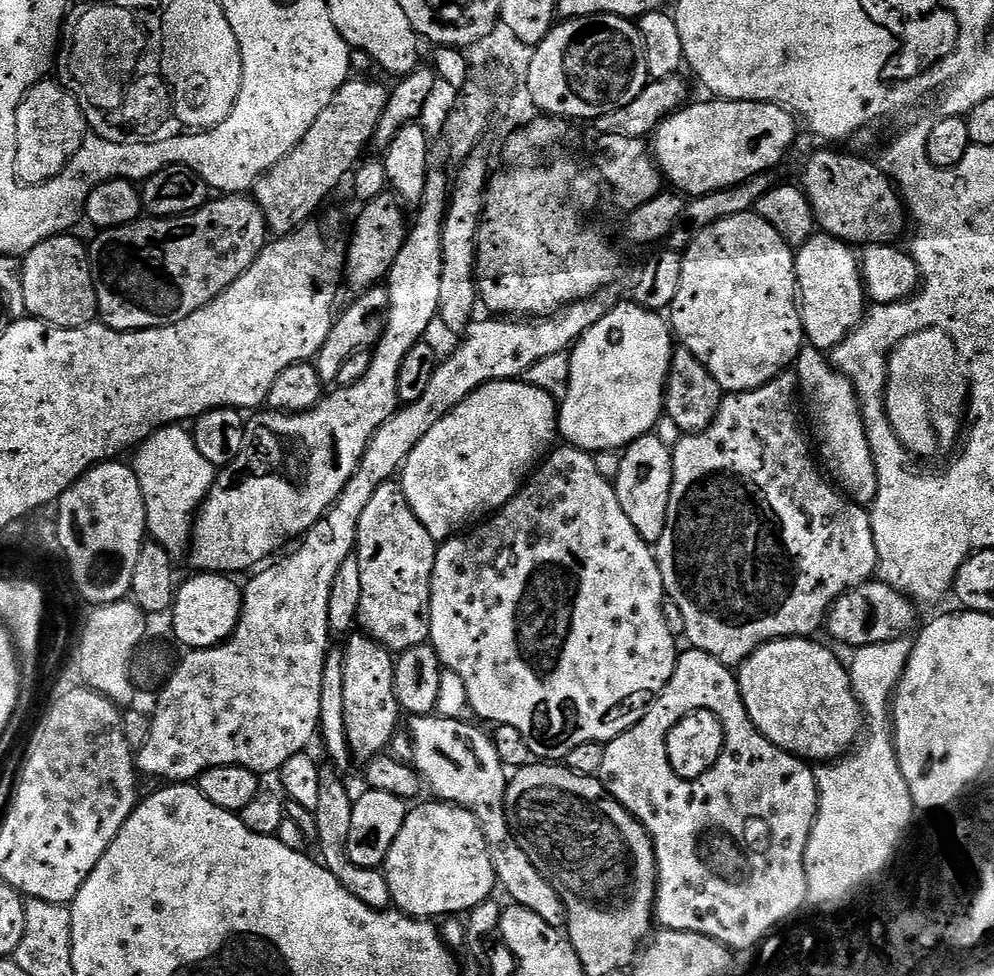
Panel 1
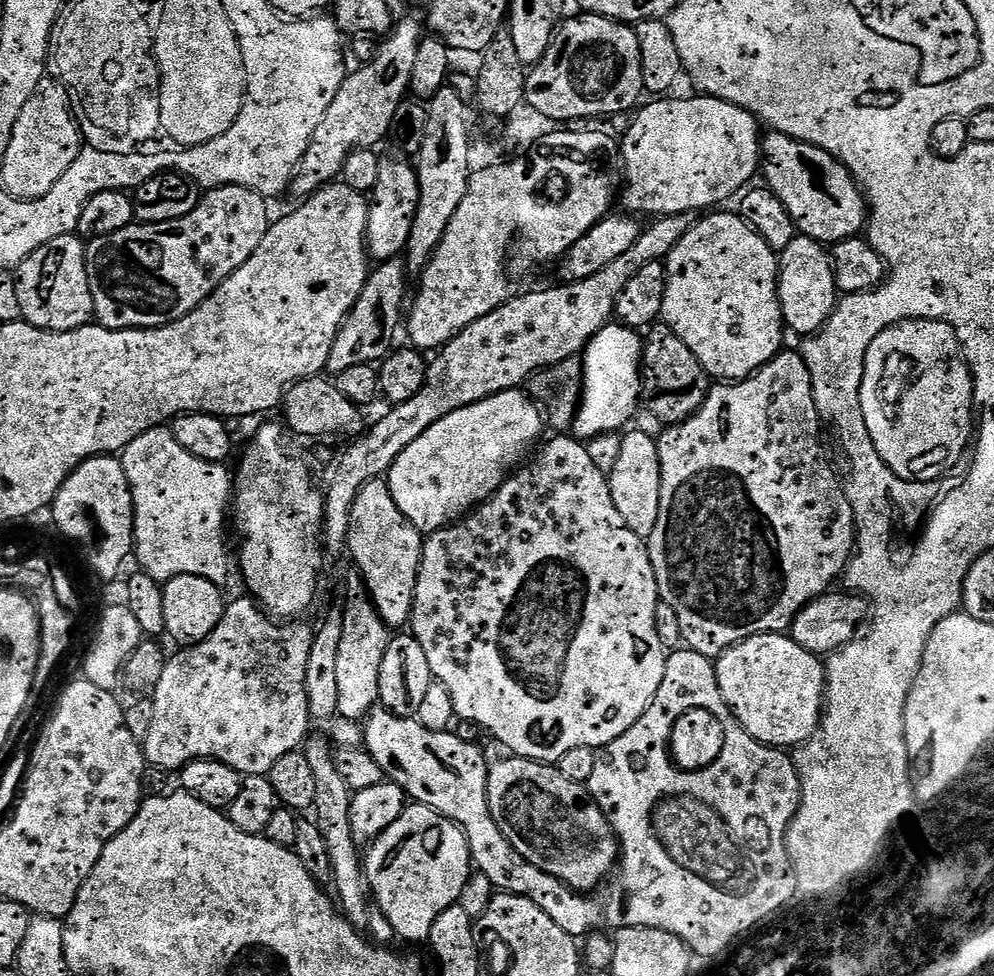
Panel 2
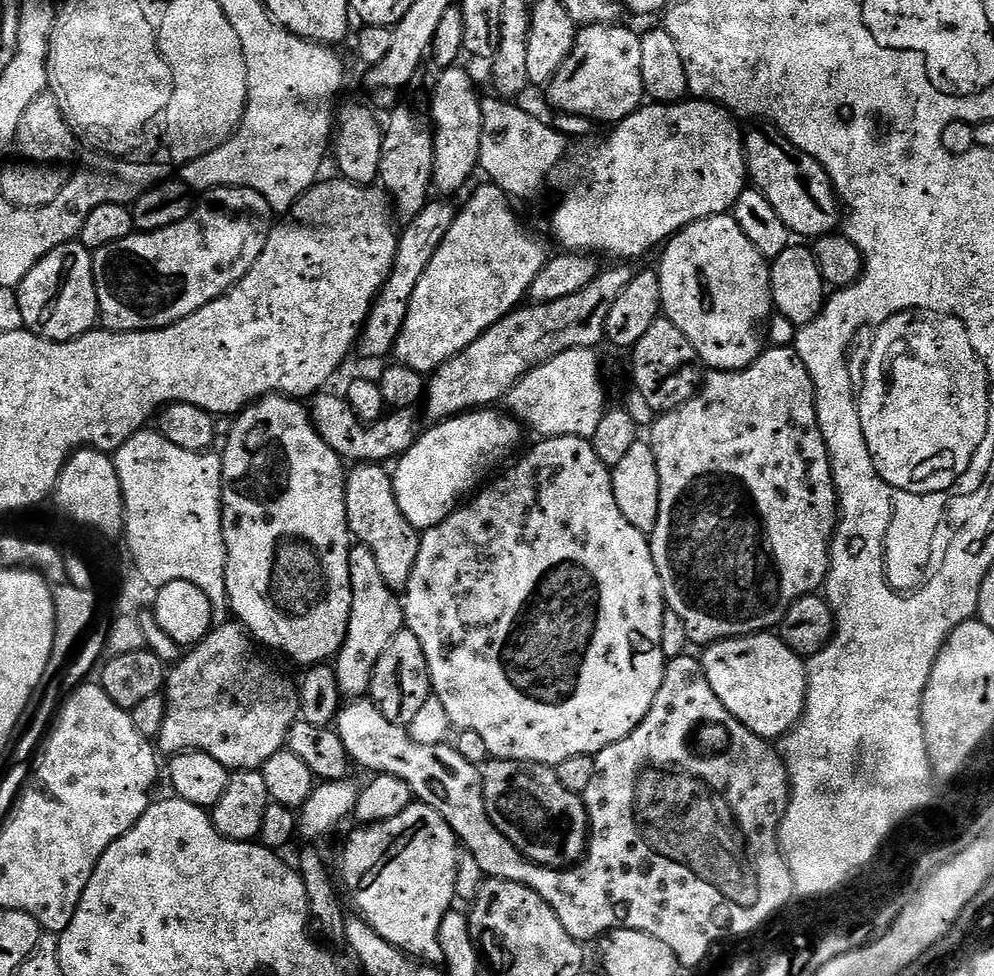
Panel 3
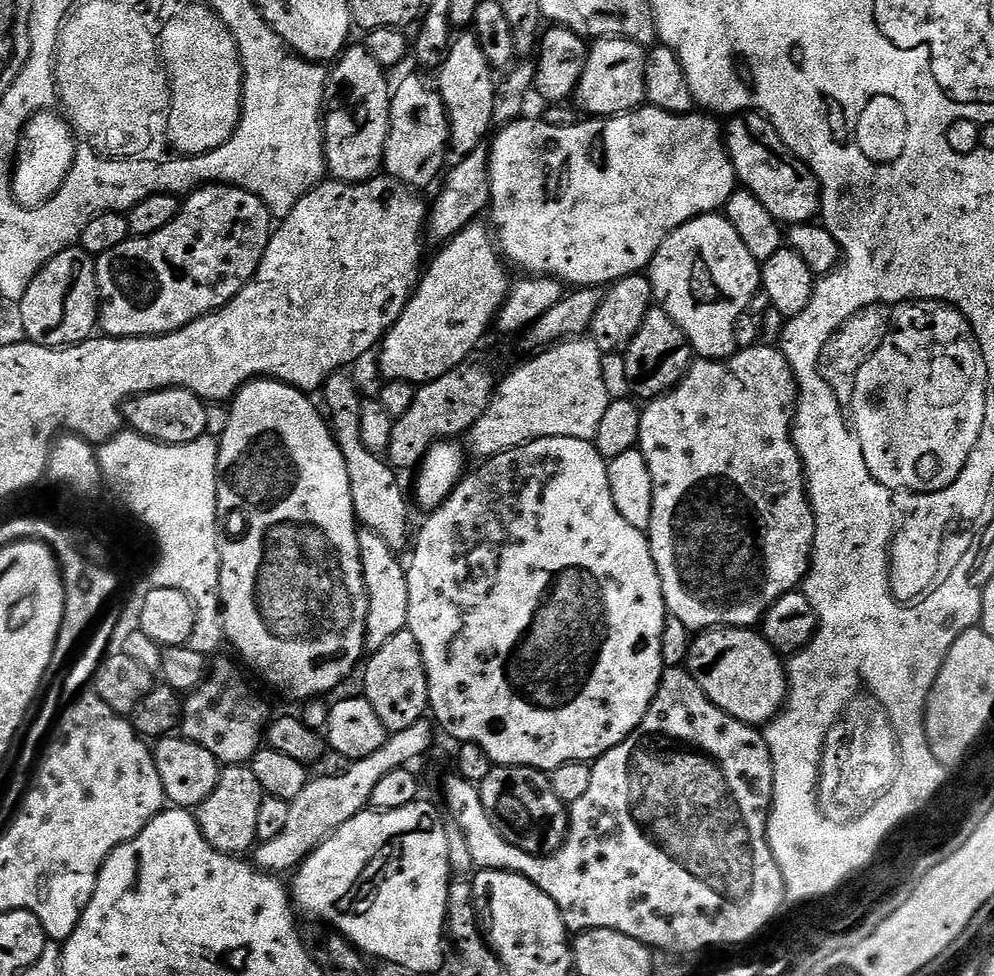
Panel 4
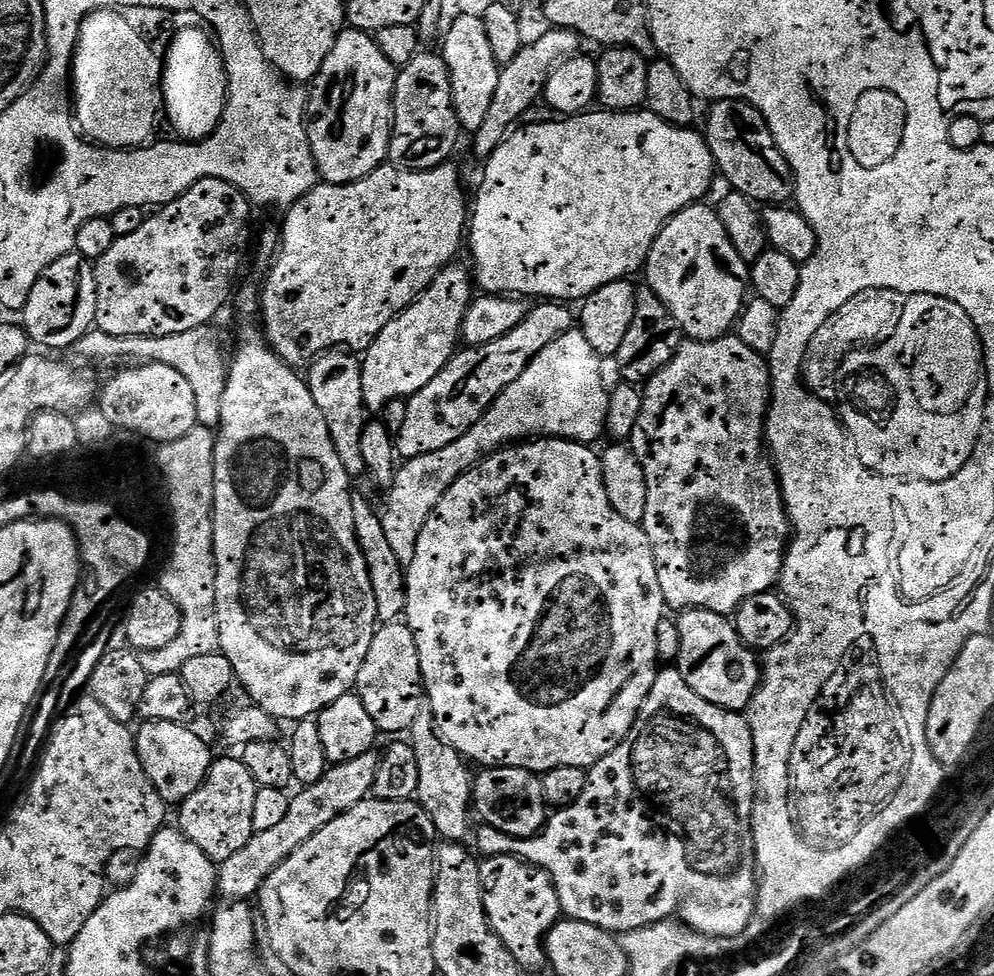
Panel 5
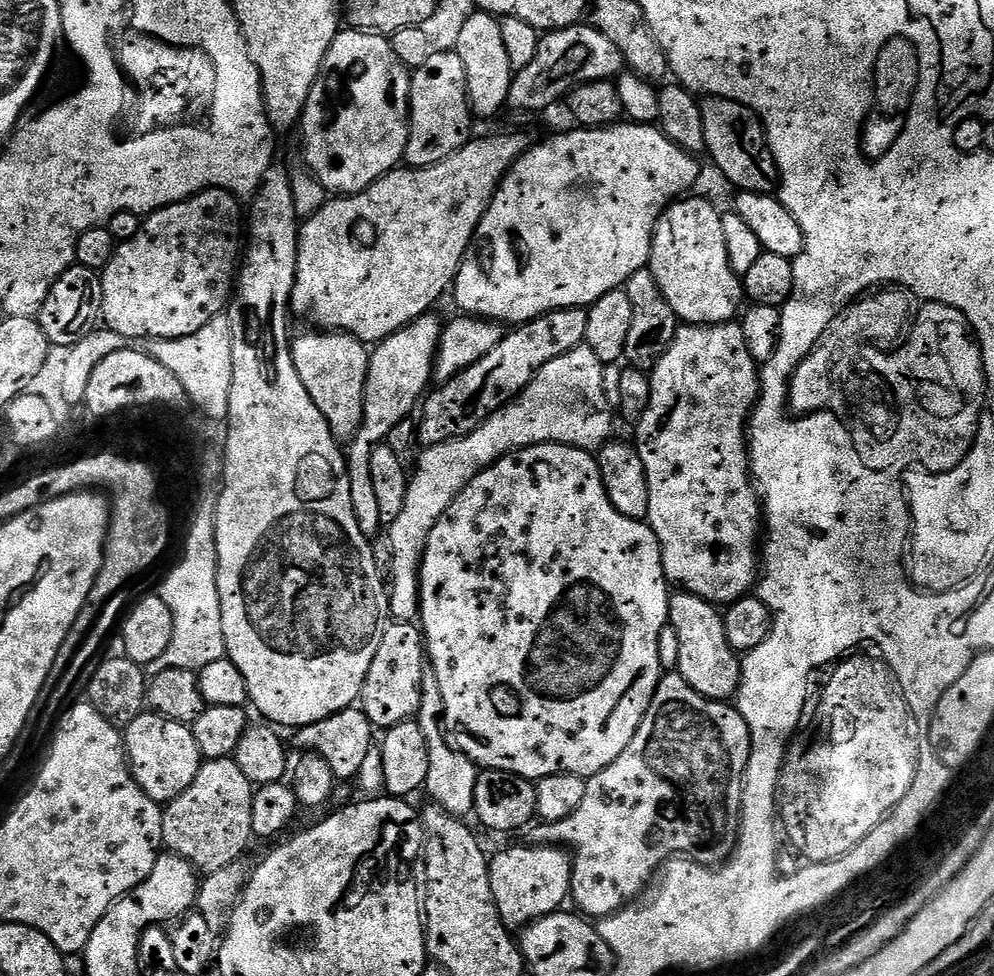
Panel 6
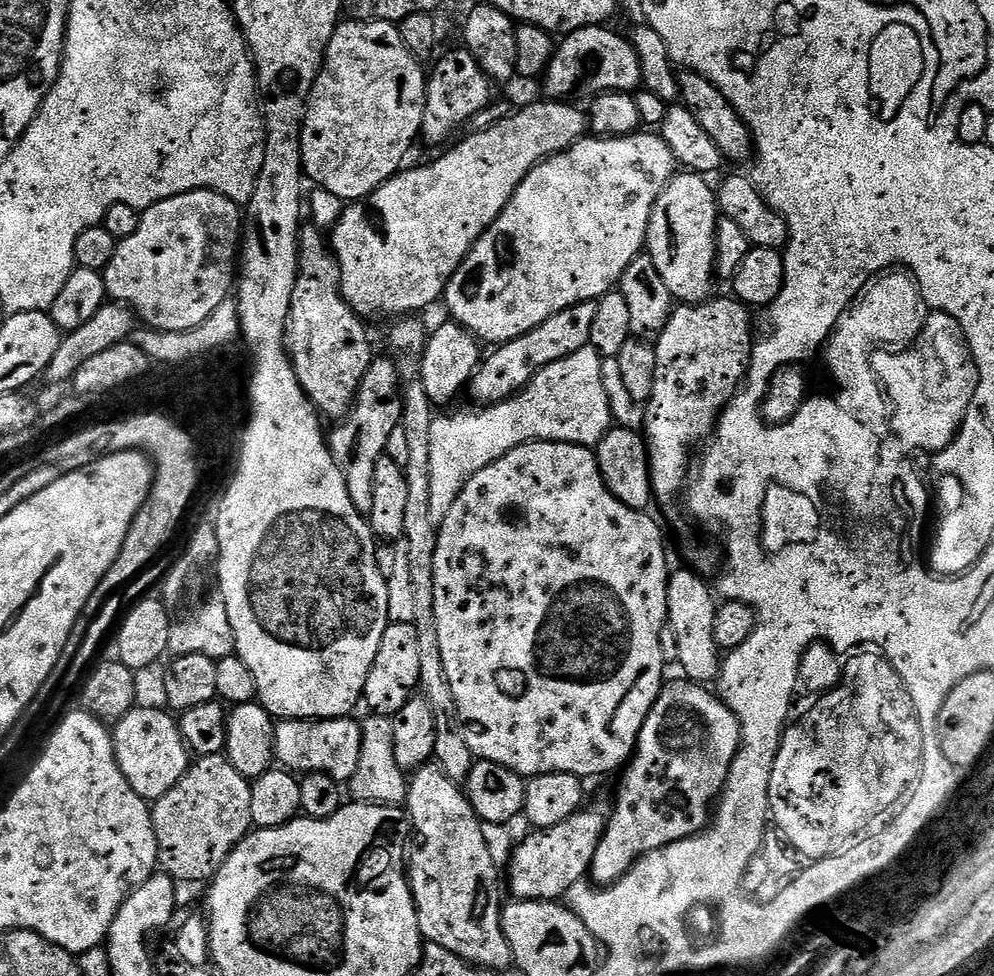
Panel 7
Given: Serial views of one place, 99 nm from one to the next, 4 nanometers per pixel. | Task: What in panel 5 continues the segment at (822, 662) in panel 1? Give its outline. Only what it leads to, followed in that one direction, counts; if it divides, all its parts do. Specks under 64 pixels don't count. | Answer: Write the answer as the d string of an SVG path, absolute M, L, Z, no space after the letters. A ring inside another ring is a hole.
M689 608L679 613L676 625L680 634L678 667L686 686L714 706L743 713L760 691L762 664L756 661L757 653L736 633L735 623L710 610Z

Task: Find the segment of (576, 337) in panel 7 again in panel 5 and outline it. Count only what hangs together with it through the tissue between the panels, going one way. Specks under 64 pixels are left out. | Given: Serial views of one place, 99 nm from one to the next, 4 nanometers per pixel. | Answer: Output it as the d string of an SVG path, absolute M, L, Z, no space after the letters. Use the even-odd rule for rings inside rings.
M540 302L537 305L504 337L457 351L451 362L408 400L406 423L394 436L401 461L421 458L457 442L490 410L502 392L522 377L522 372L546 346L574 328L574 312L568 309L571 307L567 303Z

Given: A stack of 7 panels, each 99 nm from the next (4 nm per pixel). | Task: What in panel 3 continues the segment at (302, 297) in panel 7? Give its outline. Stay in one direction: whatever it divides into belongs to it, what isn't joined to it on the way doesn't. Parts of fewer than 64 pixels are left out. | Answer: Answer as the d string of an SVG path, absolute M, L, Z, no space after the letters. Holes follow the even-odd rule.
M357 463L344 482L344 514L349 533L368 547L378 562L378 571L386 578L386 586L403 590L408 584L414 562L418 558L421 533L402 514L392 485L393 473L379 464Z

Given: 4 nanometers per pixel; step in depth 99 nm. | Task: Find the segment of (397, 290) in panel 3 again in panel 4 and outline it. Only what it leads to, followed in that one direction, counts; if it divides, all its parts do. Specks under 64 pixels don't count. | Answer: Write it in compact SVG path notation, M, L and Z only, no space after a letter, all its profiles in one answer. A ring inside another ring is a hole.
M481 146L474 149L470 154L459 157L456 165L447 169L442 183L439 185L440 193L436 201L431 201L428 210L428 223L426 225L426 236L433 240L436 246L457 236L466 225L473 223L480 215L489 211L492 203L490 194L490 166L488 165L487 147ZM452 168L452 169L451 169ZM448 176L448 177L447 177ZM444 184L444 185L443 185Z

